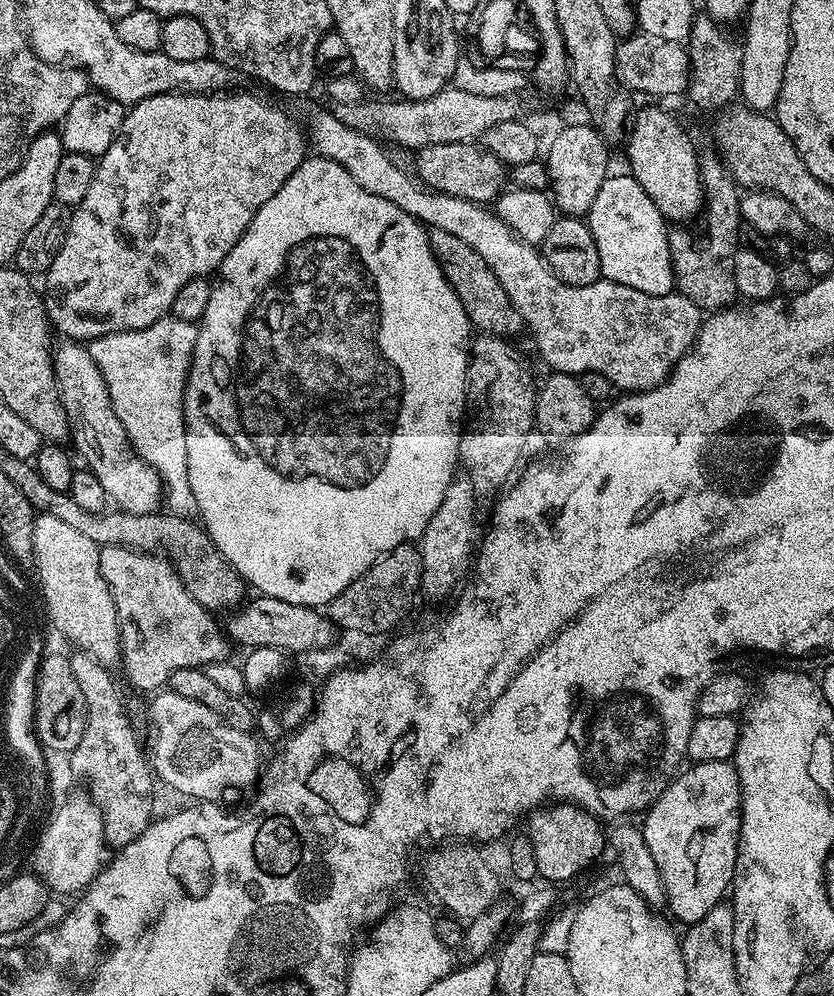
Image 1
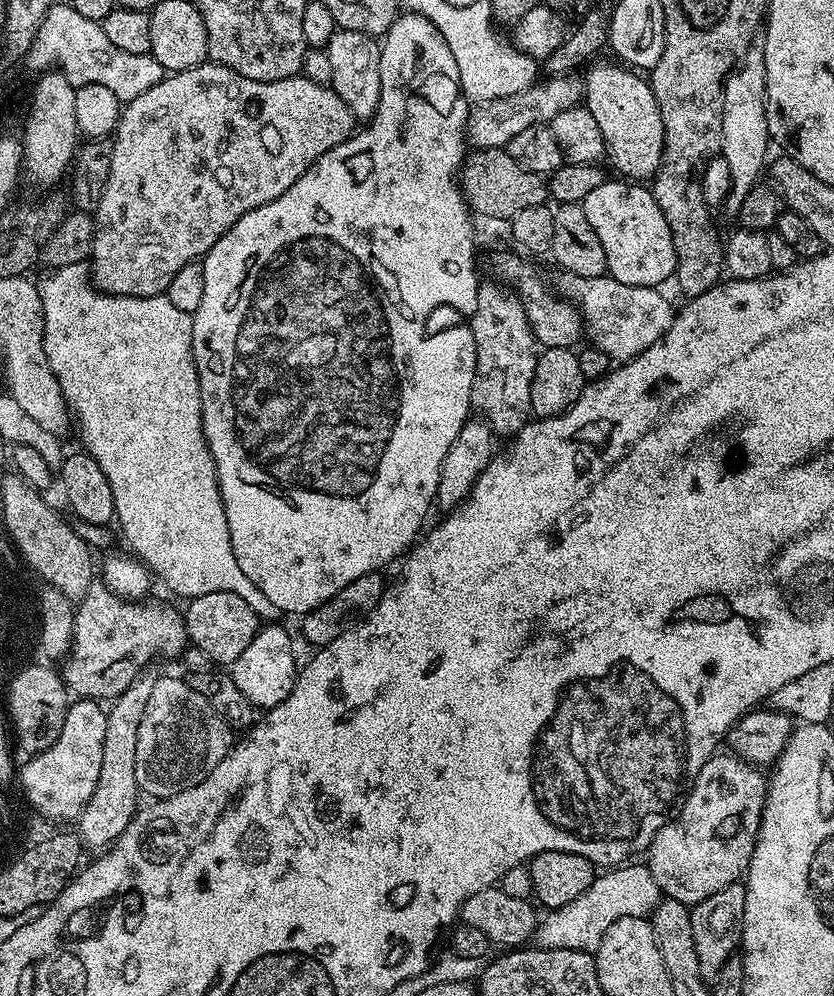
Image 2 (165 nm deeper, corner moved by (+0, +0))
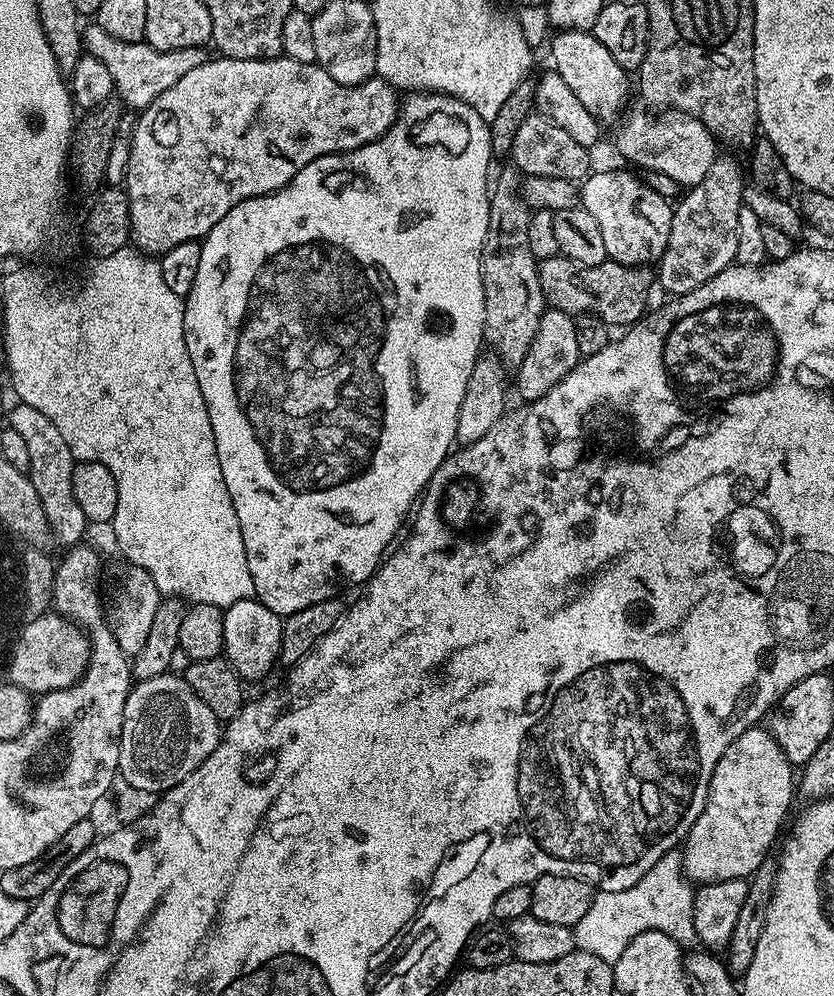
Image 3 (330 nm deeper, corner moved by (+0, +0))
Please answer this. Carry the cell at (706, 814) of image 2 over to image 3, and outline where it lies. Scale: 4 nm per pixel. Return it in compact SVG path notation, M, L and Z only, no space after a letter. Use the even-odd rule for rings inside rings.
M757 726L738 734L738 738L734 738L734 742L726 746L726 754L718 758L718 766L714 766L702 814L698 814L694 826L682 841L684 874L693 885L743 880L751 877L758 870L758 866L762 866L762 862L769 859L771 852L768 851L771 850L772 843L784 824L784 815L792 804L794 766L786 758L782 746L778 746L771 731L764 729L763 732L762 729L763 727Z

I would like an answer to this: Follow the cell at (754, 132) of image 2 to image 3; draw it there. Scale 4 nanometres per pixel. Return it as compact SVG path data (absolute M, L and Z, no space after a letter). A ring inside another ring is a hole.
M718 158L710 166L710 174L679 197L672 214L670 242L658 261L658 284L669 292L669 297L690 294L734 263L738 250L738 214L745 207L745 185L741 165L739 168L732 160Z

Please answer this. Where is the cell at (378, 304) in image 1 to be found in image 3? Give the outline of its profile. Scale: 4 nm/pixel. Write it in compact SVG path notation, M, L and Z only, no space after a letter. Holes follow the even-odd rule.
M423 90L413 91L409 96L412 97L401 103L400 110L396 113L396 121L390 126L390 130L386 130L386 134L382 134L382 138L363 144L361 148L355 148L349 152L335 152L318 158L302 166L302 170L294 174L292 181L276 192L238 202L238 206L234 206L234 210L230 210L230 214L226 214L226 218L222 218L222 222L218 222L218 226L214 226L214 230L210 230L204 237L200 245L202 259L198 265L198 278L194 278L194 290L190 290L190 294L184 300L186 350L194 366L194 378L198 378L198 390L202 390L202 398L210 414L210 426L214 430L214 446L218 450L222 478L226 482L226 490L230 490L230 502L234 502L234 514L238 514L242 542L246 546L246 566L250 566L250 578L254 578L255 599L262 601L267 608L274 610L274 614L282 618L290 614L298 614L298 610L306 610L306 606L314 606L314 602L333 599L337 595L336 591L339 590L340 584L364 586L371 580L372 575L382 563L382 557L389 551L388 543L395 538L396 531L404 524L404 519L406 519L406 524L418 497L427 488L434 470L438 470L438 466L442 466L442 462L453 451L456 444L458 406L462 406L462 398L466 395L466 382L470 382L474 362L482 354L482 345L485 343L484 287L480 273L480 259L484 253L488 229L488 201L490 199L488 167L492 164L492 136L488 133L490 124L489 121L483 120L469 104L453 96L443 96L441 92Z

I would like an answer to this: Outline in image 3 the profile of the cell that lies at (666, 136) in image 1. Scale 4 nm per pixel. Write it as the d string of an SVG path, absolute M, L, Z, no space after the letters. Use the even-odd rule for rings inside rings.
M578 30L557 31L551 37L551 46L552 60L556 63L553 64L554 71L562 74L566 86L570 86L570 91L582 101L582 106L586 106L586 110L590 110L596 120L615 121L625 111L629 73L616 61L614 54L610 54L610 50L606 50L606 46L602 46L602 42L598 42L598 38L591 32Z

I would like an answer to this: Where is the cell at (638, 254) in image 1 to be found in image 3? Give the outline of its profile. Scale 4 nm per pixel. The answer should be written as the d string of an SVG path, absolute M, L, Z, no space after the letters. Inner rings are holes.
M635 171L595 172L583 181L579 199L582 206L590 210L594 222L598 222L608 259L619 264L655 265L670 242L673 205L661 194L650 190Z

